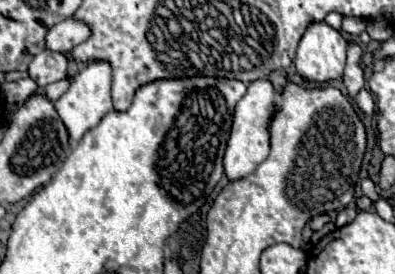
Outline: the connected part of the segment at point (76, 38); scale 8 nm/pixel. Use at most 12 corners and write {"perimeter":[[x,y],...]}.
{"perimeter":[[68,17],[46,35],[46,47],[68,53],[90,37],[90,27]]}

